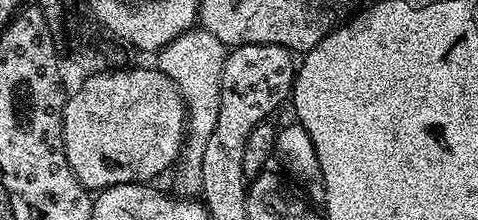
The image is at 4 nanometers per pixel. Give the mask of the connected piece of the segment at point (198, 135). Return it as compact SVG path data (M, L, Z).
M192 28L177 36L157 54L157 69L173 80L187 106L187 136L177 163L179 186L183 189L180 191L187 196L200 193L201 156L205 156L205 143L213 128L217 128L217 111L221 108L221 68L227 59L227 51L228 47L208 30Z

